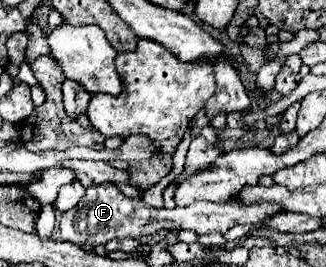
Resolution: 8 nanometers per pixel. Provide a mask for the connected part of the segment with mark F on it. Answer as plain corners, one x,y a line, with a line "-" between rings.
101,183
87,187
85,195
81,197
81,203
73,207
73,211
67,211
61,217
71,217
71,243
77,245
105,245
111,239
131,237
139,239
143,235
159,235
161,231
179,231
179,229
191,229
195,233
227,233
235,225
249,225
249,229
255,229
259,223
265,223
265,219
271,219
273,215
281,213
283,209
277,203
255,203
246,205
237,201
229,201
223,204
199,201
189,207
175,207
175,209
153,209
147,207
141,199
129,199
125,197
115,183

